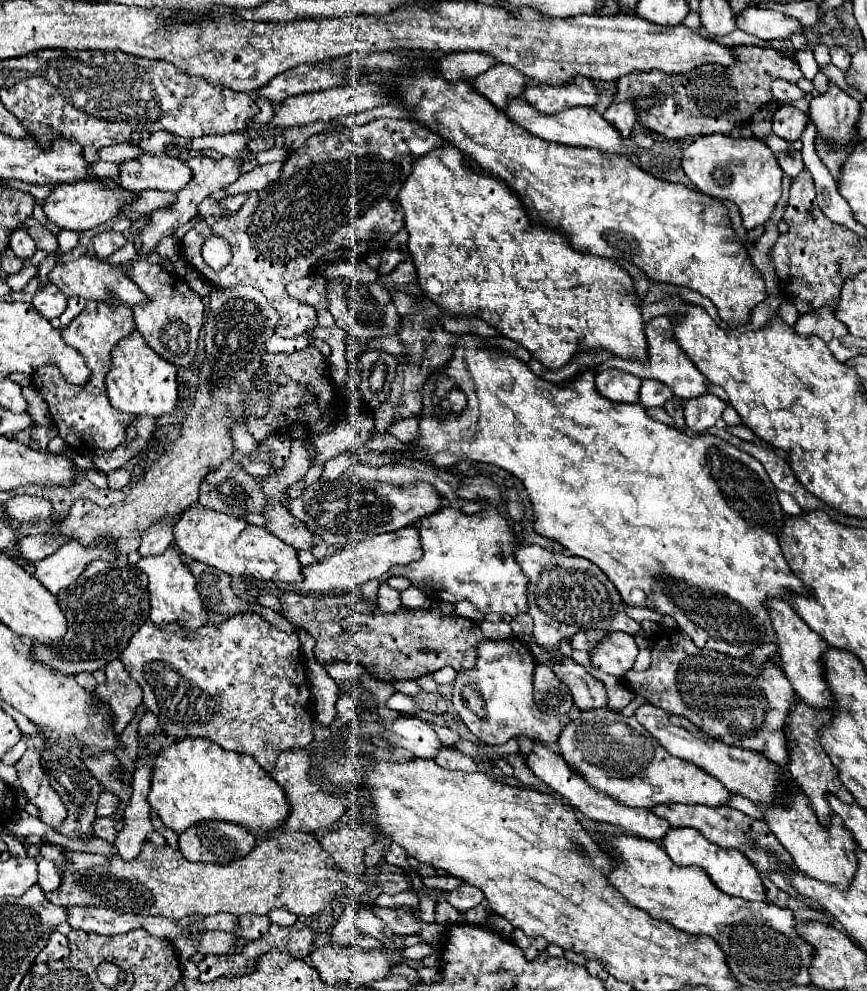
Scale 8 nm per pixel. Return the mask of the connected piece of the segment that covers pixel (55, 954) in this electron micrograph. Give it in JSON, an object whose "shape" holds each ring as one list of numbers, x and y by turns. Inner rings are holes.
{"shape":[[53,931,49,935,49,947,45,947,39,955,37,955,37,963,49,963,49,961,59,961,65,959,69,955,69,947,67,947,67,937]]}

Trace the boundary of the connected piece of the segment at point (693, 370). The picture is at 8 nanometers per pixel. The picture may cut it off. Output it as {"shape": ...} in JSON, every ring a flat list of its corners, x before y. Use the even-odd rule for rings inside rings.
{"shape":[[655,317,645,323,645,333,647,333,647,343,649,343,649,359,645,363,637,361,625,361,625,359,611,359,603,361,599,367,595,367,595,373,601,373,605,369,621,369,627,373,633,373,639,379,655,379,659,383,665,383,673,389,675,397,679,399,693,399,697,395,707,393,707,379,699,373,699,369,693,365,693,361,685,355,685,351,679,347,679,343,673,337,673,327,677,323,677,317]]}

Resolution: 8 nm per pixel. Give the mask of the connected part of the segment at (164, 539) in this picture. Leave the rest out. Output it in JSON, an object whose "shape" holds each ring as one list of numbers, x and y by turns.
{"shape":[[179,515,173,519,159,519,155,525,151,525,141,539,139,553,151,555,151,553,161,553,165,547,173,543,173,525,179,521]]}

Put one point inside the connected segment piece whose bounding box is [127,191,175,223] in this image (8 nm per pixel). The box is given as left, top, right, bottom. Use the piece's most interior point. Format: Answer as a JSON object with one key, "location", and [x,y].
{"location":[147,202]}

